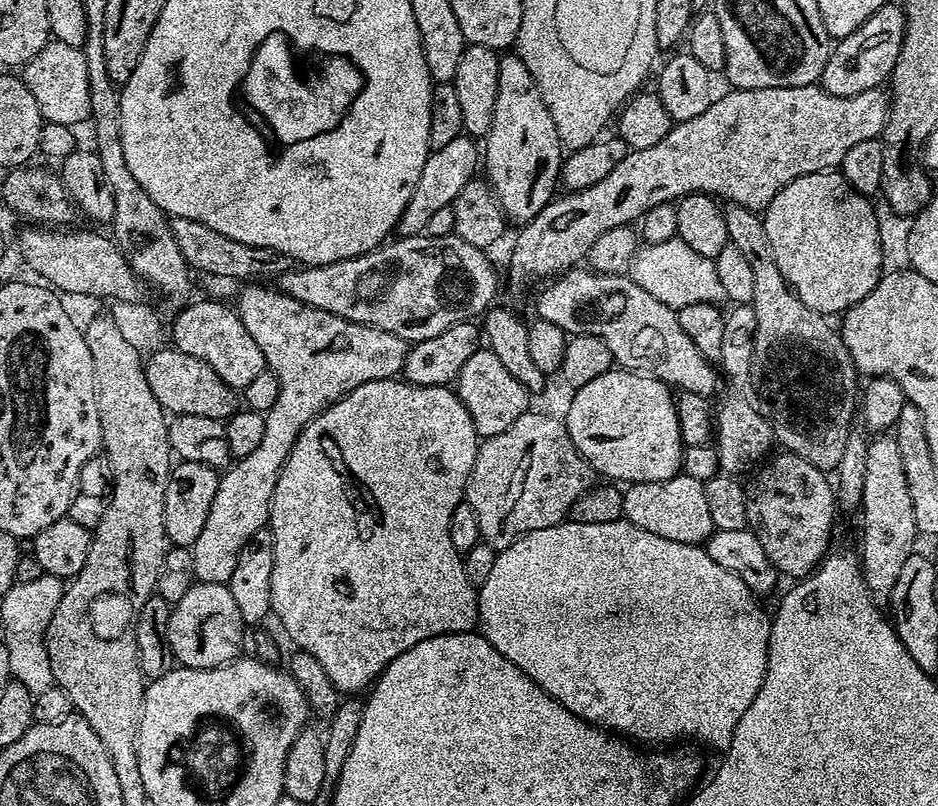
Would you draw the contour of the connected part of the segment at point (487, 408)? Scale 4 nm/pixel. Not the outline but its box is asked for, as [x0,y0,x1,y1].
[454,346,530,438]

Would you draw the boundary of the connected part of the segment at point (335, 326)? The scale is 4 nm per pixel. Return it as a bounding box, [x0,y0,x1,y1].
[191,282,410,584]

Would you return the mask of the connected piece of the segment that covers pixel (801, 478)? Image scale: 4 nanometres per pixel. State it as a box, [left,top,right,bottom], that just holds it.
[745,452,838,580]

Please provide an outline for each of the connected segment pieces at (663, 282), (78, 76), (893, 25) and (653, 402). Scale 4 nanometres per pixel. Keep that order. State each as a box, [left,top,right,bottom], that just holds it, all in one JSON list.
[[630,238,725,308],[22,40,92,126],[819,2,903,96],[563,366,685,485]]

